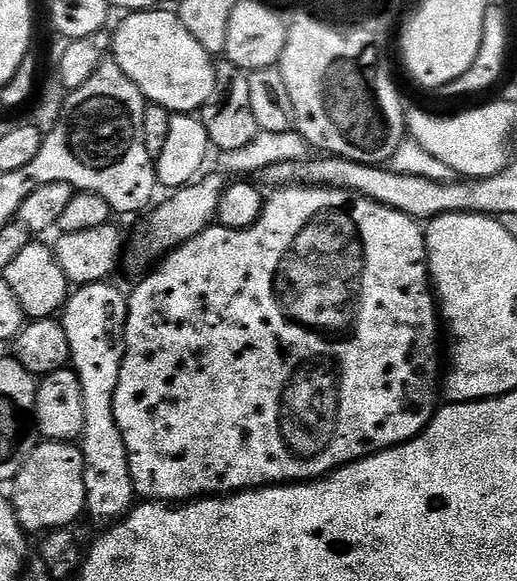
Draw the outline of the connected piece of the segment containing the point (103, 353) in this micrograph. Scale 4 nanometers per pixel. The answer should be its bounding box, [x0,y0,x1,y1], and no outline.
[60,281,135,520]

